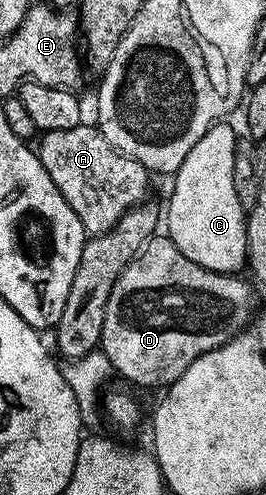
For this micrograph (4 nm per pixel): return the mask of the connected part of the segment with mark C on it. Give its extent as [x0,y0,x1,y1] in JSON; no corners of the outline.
[167,122,249,273]

